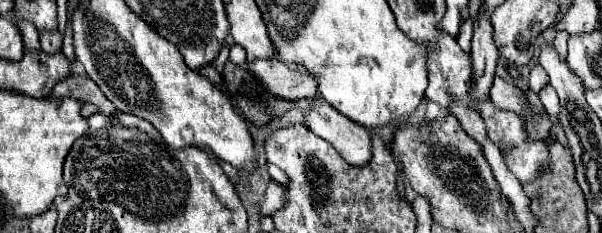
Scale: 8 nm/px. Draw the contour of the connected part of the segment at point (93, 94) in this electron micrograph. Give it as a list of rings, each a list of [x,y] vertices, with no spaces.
[[[70,75],[70,77],[62,79],[52,89],[52,95],[50,97],[54,97],[54,99],[72,97],[72,99],[76,99],[80,103],[92,103],[92,105],[96,105],[98,107],[98,113],[104,113],[104,115],[114,115],[116,113],[116,107],[106,99],[106,95],[88,77]]]

